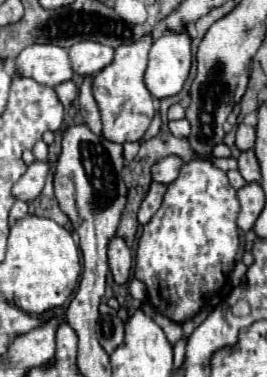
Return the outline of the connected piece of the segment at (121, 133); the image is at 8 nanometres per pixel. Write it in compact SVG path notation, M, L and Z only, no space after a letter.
M145 34L131 44L122 44L115 50L113 64L109 64L109 68L103 68L93 80L93 96L99 104L103 120L103 138L109 142L139 142L155 116L153 98L149 96L149 90L143 84L151 44L151 34Z

